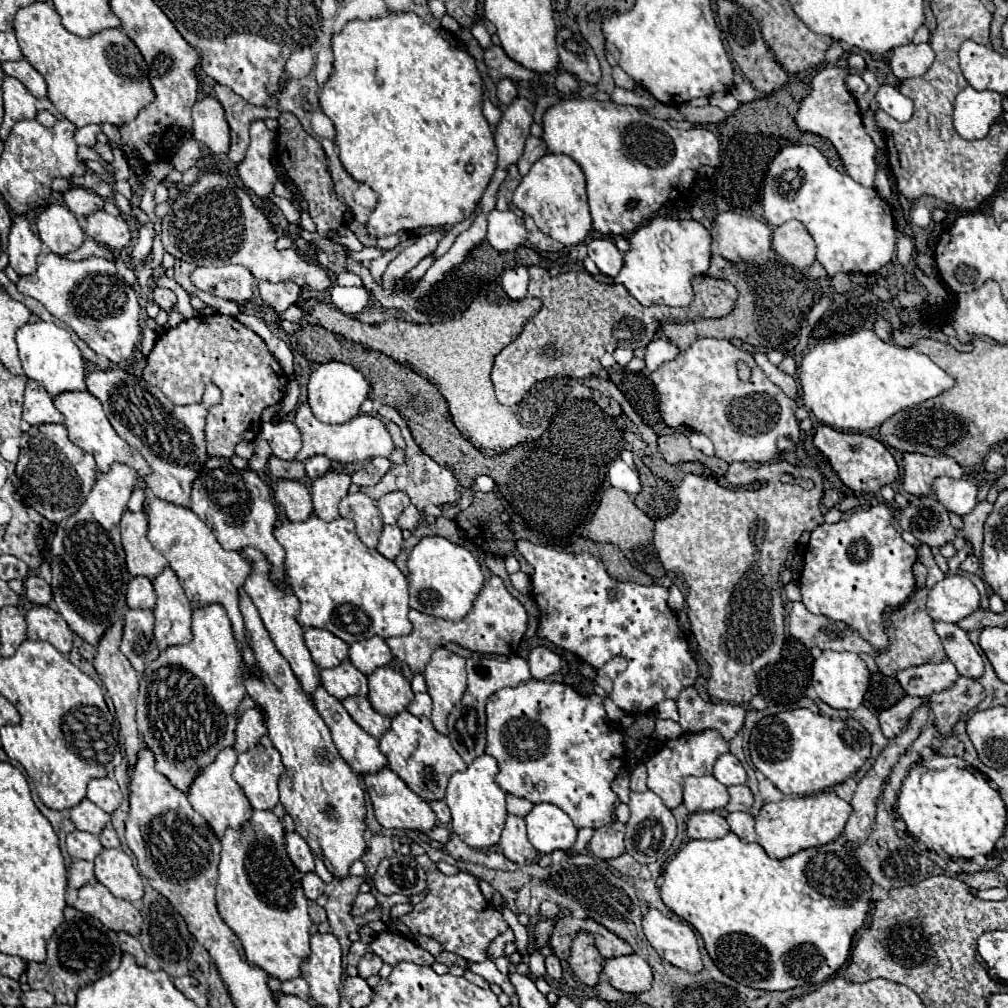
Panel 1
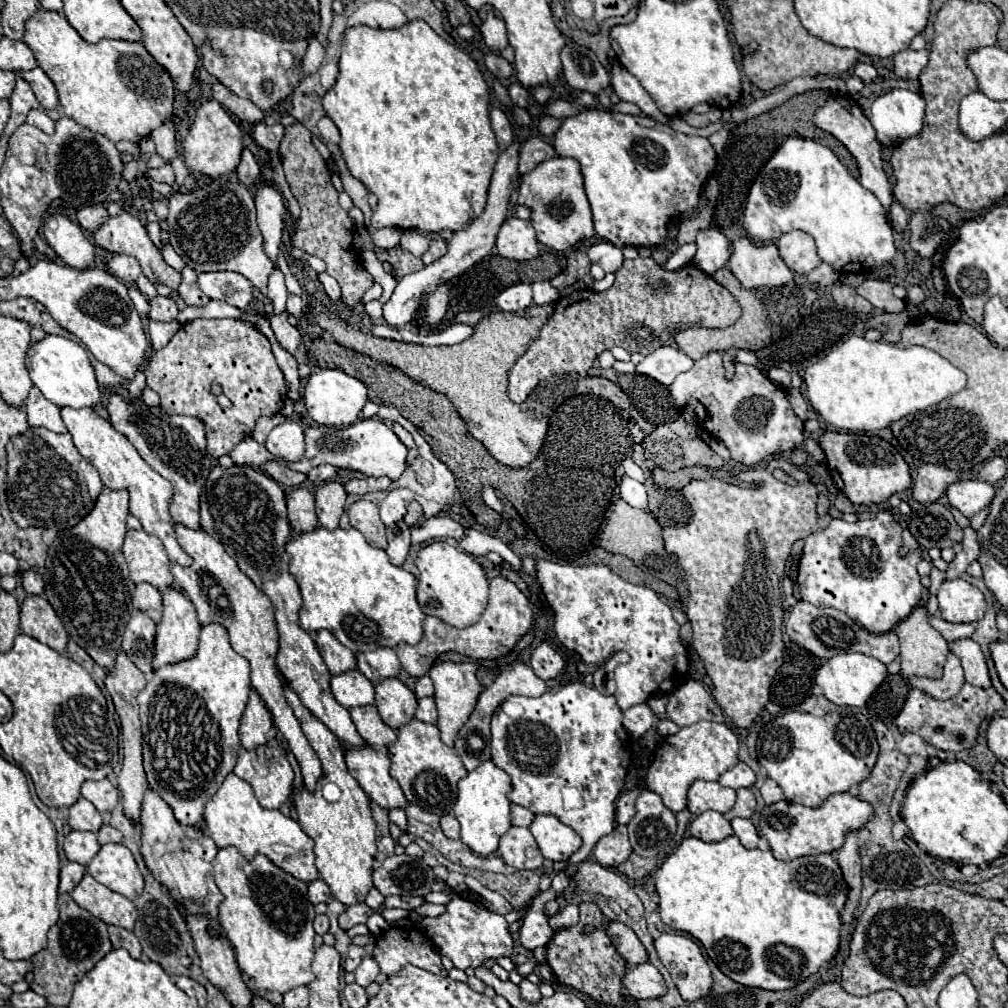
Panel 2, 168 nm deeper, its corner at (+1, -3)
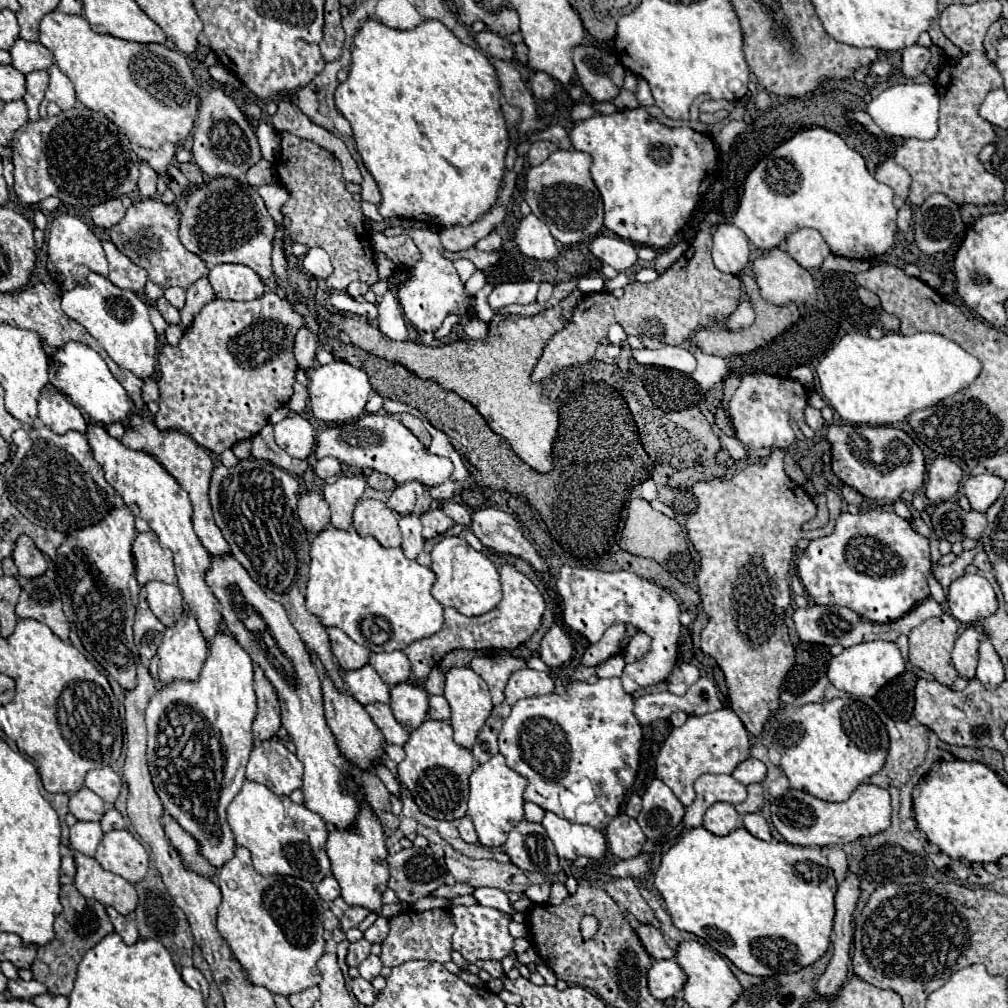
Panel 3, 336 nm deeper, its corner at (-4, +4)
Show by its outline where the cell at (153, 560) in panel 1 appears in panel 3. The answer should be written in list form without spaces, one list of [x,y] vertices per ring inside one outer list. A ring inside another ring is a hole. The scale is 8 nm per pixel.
[[[148,530],[140,532],[132,542],[136,578],[141,587],[140,596],[144,596],[144,584],[150,580],[160,580],[166,584],[176,584],[172,552],[158,544],[158,536]]]

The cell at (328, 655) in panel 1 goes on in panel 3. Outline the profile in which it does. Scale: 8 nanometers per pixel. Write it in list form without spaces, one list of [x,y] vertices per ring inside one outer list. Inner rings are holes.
[[[328,628],[328,636],[330,636],[330,644],[332,644],[332,652],[338,660],[338,664],[342,666],[342,670],[358,670],[364,664],[368,664],[368,656],[370,652],[356,644],[352,638],[348,638],[340,628]]]

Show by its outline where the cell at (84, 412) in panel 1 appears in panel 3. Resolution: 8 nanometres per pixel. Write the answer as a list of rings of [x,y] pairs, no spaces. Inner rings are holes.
[[[90,422],[86,426],[84,436],[88,438],[88,444],[94,452],[94,460],[104,468],[106,480],[114,486],[114,490],[122,496],[122,500],[130,506],[134,516],[140,516],[150,524],[150,528],[158,534],[160,546],[170,548],[174,552],[174,566],[178,576],[178,586],[184,596],[184,604],[194,612],[202,634],[206,636],[206,642],[210,642],[212,634],[220,630],[220,612],[218,612],[218,600],[212,596],[204,582],[204,572],[210,566],[210,554],[198,540],[196,532],[192,530],[192,506],[188,492],[174,480],[172,474],[168,474],[162,464],[142,450],[132,450],[124,446],[118,438],[112,438],[108,430],[100,424]]]

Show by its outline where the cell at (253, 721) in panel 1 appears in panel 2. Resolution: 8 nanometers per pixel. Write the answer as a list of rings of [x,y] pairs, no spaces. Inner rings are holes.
[[[251,689],[247,709],[241,717],[241,727],[239,727],[239,737],[241,745],[245,749],[255,749],[259,745],[265,745],[273,735],[273,721],[271,713],[265,707],[263,699],[255,689]]]

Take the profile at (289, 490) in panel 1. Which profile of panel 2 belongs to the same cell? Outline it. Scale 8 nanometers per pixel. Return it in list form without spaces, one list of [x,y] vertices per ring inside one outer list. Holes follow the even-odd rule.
[[[293,489],[287,495],[287,509],[289,509],[289,523],[297,533],[307,533],[317,527],[317,513],[315,513],[315,499],[307,489]]]

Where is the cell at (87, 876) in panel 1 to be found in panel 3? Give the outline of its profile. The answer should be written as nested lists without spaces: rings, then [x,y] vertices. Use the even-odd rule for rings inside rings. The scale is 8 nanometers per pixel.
[[[72,856],[62,858],[62,870],[60,870],[60,882],[62,884],[72,884],[76,876],[76,862]]]

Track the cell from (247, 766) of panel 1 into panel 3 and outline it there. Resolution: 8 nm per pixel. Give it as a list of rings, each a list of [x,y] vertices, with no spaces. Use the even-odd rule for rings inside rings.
[[[280,740],[254,742],[246,766],[246,778],[264,784],[278,796],[288,796],[292,790],[302,788],[304,766]]]

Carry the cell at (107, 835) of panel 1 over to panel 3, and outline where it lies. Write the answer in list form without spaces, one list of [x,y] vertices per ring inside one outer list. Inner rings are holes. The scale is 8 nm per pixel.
[[[114,808],[114,810],[108,810],[108,812],[102,816],[100,824],[102,824],[102,830],[104,830],[104,832],[110,832],[110,830],[124,830],[124,828],[126,828],[126,822],[124,822],[122,814],[120,814],[116,808]]]

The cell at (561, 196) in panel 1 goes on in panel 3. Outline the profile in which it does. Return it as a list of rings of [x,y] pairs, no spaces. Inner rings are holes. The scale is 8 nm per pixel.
[[[556,150],[540,166],[530,166],[524,174],[524,200],[562,244],[576,244],[588,236],[594,236],[602,228],[602,200],[600,192],[590,178],[592,158],[578,150]]]

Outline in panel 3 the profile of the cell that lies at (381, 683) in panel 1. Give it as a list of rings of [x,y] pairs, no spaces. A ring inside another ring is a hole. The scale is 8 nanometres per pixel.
[[[400,682],[390,690],[390,708],[394,718],[412,732],[428,716],[428,692],[410,682]]]

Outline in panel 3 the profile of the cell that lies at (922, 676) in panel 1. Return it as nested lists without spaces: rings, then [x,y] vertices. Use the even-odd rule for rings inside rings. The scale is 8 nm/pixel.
[[[980,624],[966,628],[952,650],[952,660],[954,660],[954,668],[958,672],[960,678],[974,678],[976,672],[976,664],[978,664],[978,642],[984,636]]]

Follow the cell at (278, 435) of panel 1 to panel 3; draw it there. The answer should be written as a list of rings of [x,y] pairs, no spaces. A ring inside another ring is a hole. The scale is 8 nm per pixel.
[[[290,414],[274,424],[276,444],[294,458],[308,458],[316,442],[314,426],[300,414]]]

